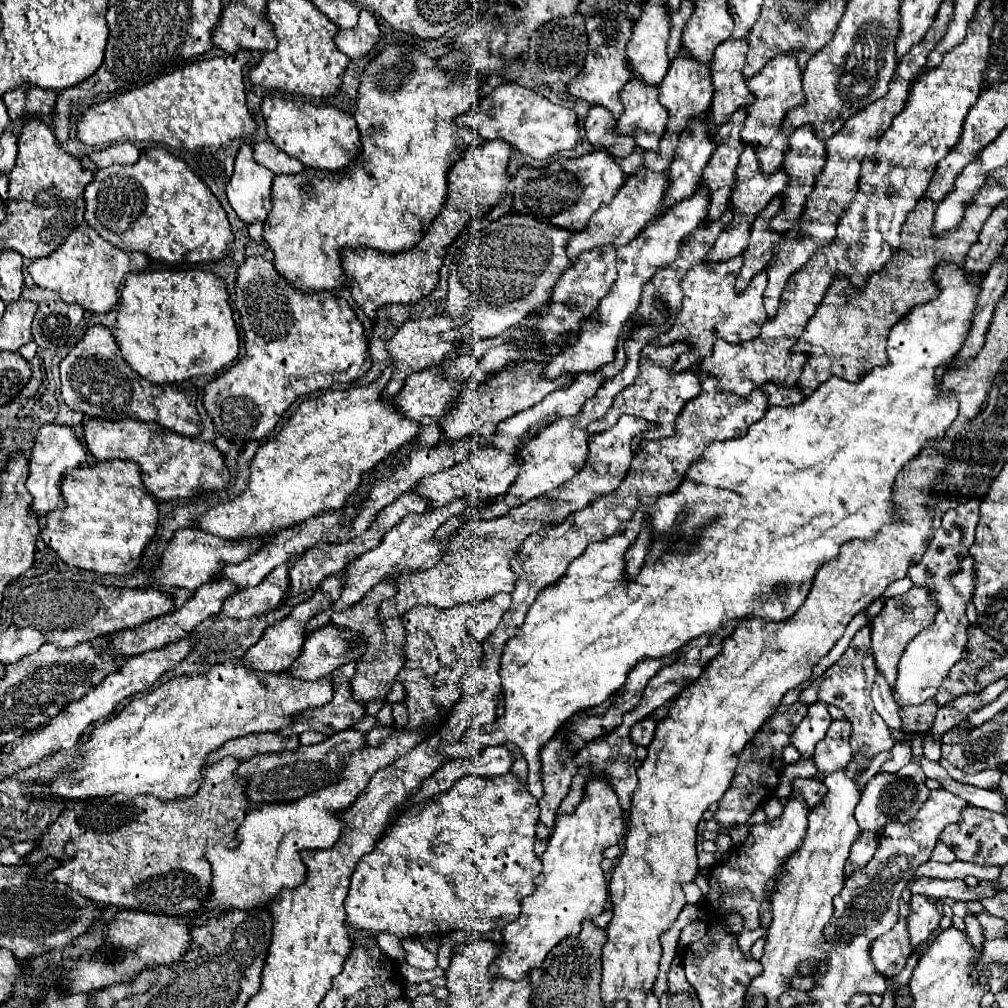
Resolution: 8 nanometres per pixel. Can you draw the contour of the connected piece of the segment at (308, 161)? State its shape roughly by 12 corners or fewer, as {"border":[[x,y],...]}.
{"border":[[268,96],[270,140],[320,170],[354,162],[356,120],[340,108]]}

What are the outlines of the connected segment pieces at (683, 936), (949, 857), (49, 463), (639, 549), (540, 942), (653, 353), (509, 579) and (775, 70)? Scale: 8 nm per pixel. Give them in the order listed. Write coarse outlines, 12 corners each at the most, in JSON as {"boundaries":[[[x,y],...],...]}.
{"boundaries":[[[688,924],[680,932],[684,946],[706,936],[706,924]],[[938,842],[932,858],[936,862],[954,862],[956,856],[946,844]],[[44,424],[26,488],[42,518],[64,506],[64,472],[86,460],[68,426]],[[648,530],[626,552],[626,572],[634,578],[652,548]],[[606,780],[556,818],[536,890],[502,928],[514,982],[604,912],[602,850],[626,834]],[[648,344],[640,372],[590,434],[622,414],[654,422],[642,434],[674,434],[674,420],[694,396],[694,372],[672,372],[688,344]],[[536,524],[458,528],[430,568],[396,578],[380,622],[418,604],[452,608],[512,592]],[[796,54],[776,56],[748,84],[742,144],[762,172],[782,168],[790,108],[804,104]]]}

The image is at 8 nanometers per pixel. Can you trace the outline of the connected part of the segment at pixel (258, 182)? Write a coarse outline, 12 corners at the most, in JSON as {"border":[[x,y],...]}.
{"border":[[242,144],[226,196],[244,224],[266,220],[272,172]]}

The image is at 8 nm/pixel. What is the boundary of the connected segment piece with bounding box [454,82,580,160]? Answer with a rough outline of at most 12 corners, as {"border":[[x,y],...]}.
{"border":[[514,82],[454,120],[536,160],[580,140],[574,110]]}

